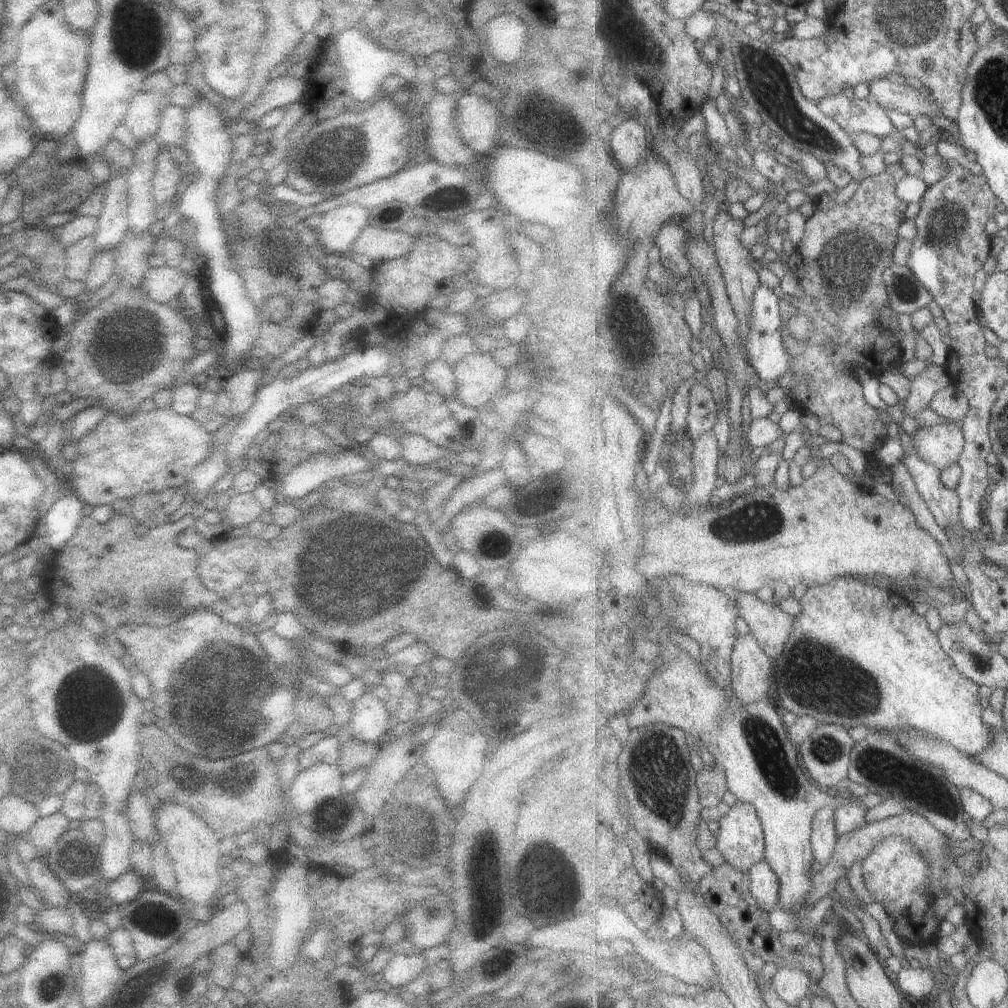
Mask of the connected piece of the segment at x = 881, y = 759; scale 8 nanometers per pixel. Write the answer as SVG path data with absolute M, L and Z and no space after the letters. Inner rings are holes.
M873 730L866 738L856 742L852 748L852 754L853 761L849 776L852 781L864 784L871 792L880 794L888 800L904 802L909 811L926 816L938 830L942 830L952 839L963 841L973 837L972 830L970 830L972 819L964 808L962 789L946 776L946 772L940 766L934 766L930 762L924 762L924 760L918 760L916 756L912 756L908 752L908 748L904 748L900 744L900 738L896 734L892 734L890 731Z

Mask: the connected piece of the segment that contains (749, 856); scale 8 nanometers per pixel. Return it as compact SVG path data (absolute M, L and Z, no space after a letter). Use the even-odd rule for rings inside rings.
M738 801L722 818L716 848L727 862L750 874L750 870L766 860L767 842L763 819L753 804Z

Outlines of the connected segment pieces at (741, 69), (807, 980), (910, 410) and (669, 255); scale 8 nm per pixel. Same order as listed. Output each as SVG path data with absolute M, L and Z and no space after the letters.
M710 6L716 13L717 24L714 34L719 44L734 48L738 62L738 76L742 78L742 88L744 88L744 101L759 112L761 120L770 126L770 130L778 134L784 143L793 144L796 148L814 154L824 162L832 162L838 168L848 170L859 183L870 177L863 169L861 160L864 154L856 146L852 133L842 128L830 116L826 116L820 110L819 104L811 101L803 93L792 62L786 56L778 54L770 43L748 36L744 32L744 27L731 19L729 10Z
M779 967L772 977L772 988L786 1002L798 1007L806 996L812 995L812 975L800 968Z
M931 362L924 374L911 378L912 392L906 400L906 414L911 418L920 415L932 406L932 400L940 390L948 388L955 380L946 366Z
M679 219L668 221L668 224L664 226L662 232L660 232L656 238L656 244L662 252L663 263L666 265L666 268L668 268L674 276L678 276L680 280L686 278L686 276L690 276L690 271L693 267L692 260L690 260L690 256L688 256L688 246L686 246L688 240L689 234L686 232L686 229L682 227Z

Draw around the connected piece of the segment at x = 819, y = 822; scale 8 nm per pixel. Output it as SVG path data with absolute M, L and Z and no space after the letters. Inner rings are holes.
M835 806L823 808L816 816L814 824L814 836L812 839L815 858L822 864L828 864L834 856L834 850L838 846L839 834L836 824Z

